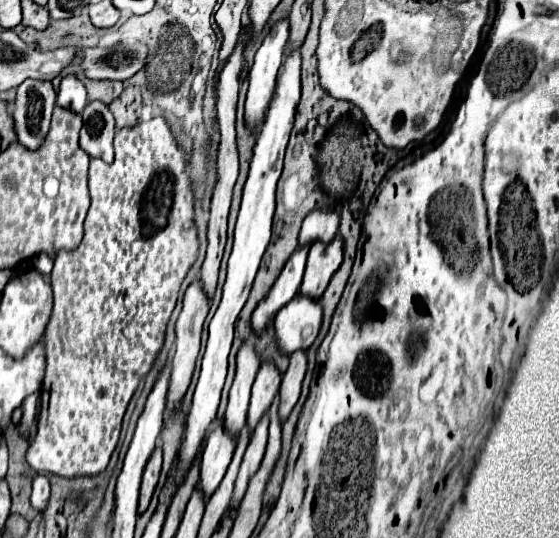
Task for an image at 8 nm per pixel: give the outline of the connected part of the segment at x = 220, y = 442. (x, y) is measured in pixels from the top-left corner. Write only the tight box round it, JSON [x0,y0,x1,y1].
[198,427,234,499]

